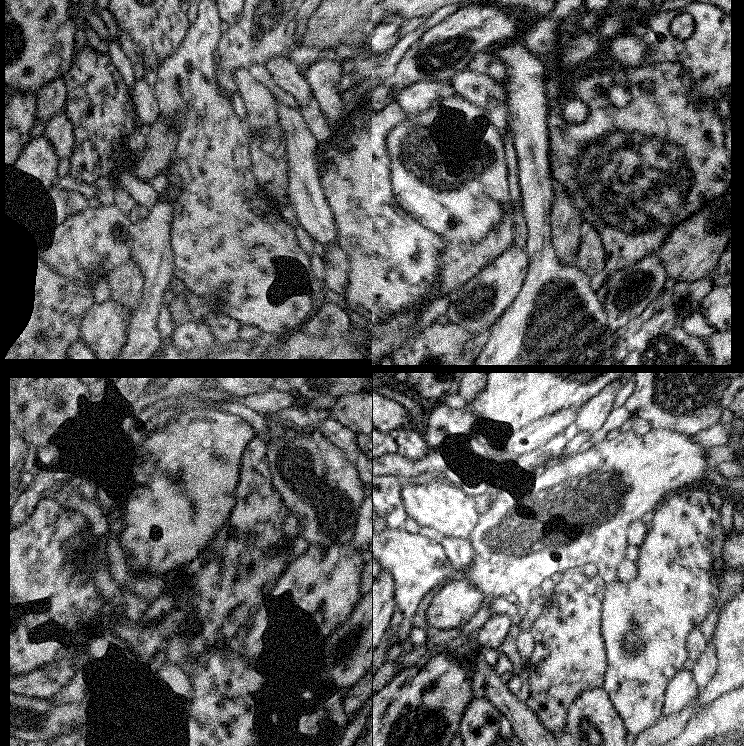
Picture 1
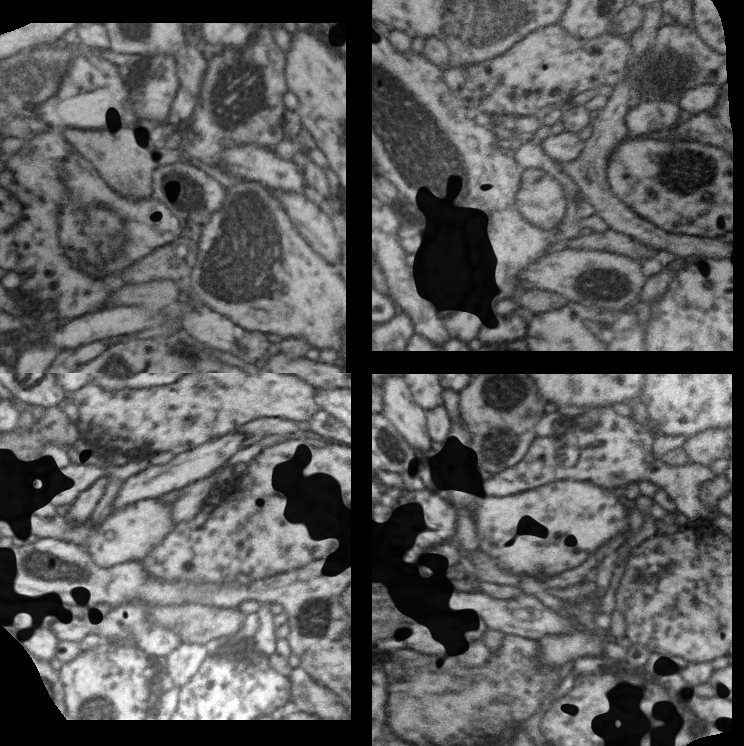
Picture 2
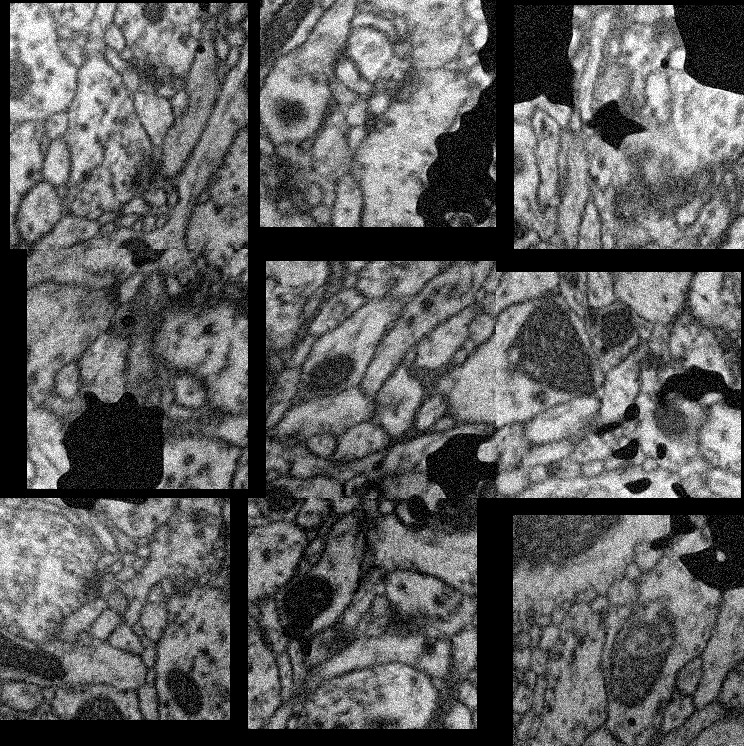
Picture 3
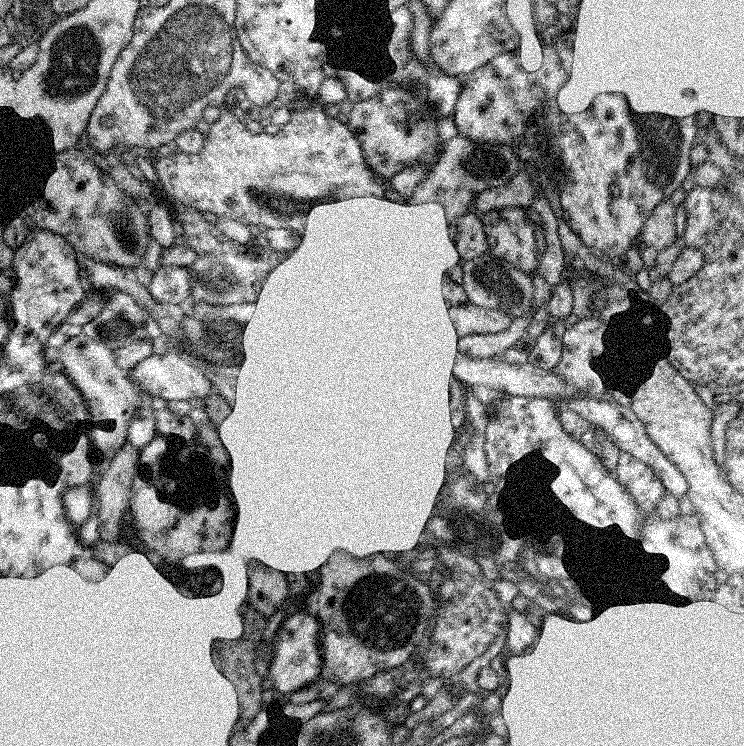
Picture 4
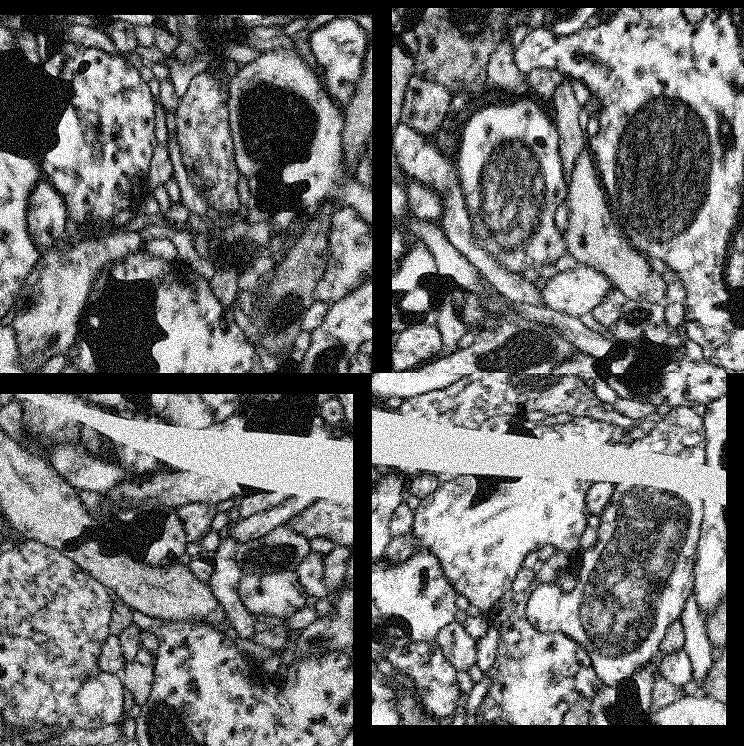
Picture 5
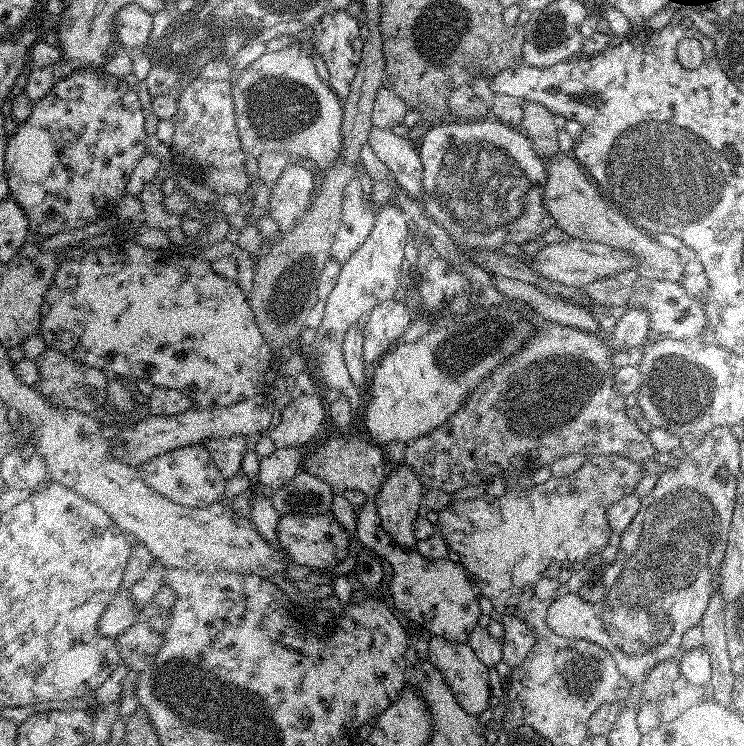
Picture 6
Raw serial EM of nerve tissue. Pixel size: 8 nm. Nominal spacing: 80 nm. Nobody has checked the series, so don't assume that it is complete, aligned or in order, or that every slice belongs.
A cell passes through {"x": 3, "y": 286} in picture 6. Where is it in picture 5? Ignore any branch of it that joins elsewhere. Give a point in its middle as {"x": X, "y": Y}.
{"x": 51, "y": 306}

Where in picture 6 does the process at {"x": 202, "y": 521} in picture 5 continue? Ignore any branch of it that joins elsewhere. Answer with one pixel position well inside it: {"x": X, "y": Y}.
{"x": 227, "y": 452}

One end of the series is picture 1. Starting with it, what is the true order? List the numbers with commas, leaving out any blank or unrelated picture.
1, 2, 3, 4, 5, 6

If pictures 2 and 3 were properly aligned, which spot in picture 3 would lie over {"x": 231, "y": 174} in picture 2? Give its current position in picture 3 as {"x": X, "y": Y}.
{"x": 613, "y": 377}

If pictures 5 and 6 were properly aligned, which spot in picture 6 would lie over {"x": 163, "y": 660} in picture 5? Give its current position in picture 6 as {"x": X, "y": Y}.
{"x": 184, "y": 618}

